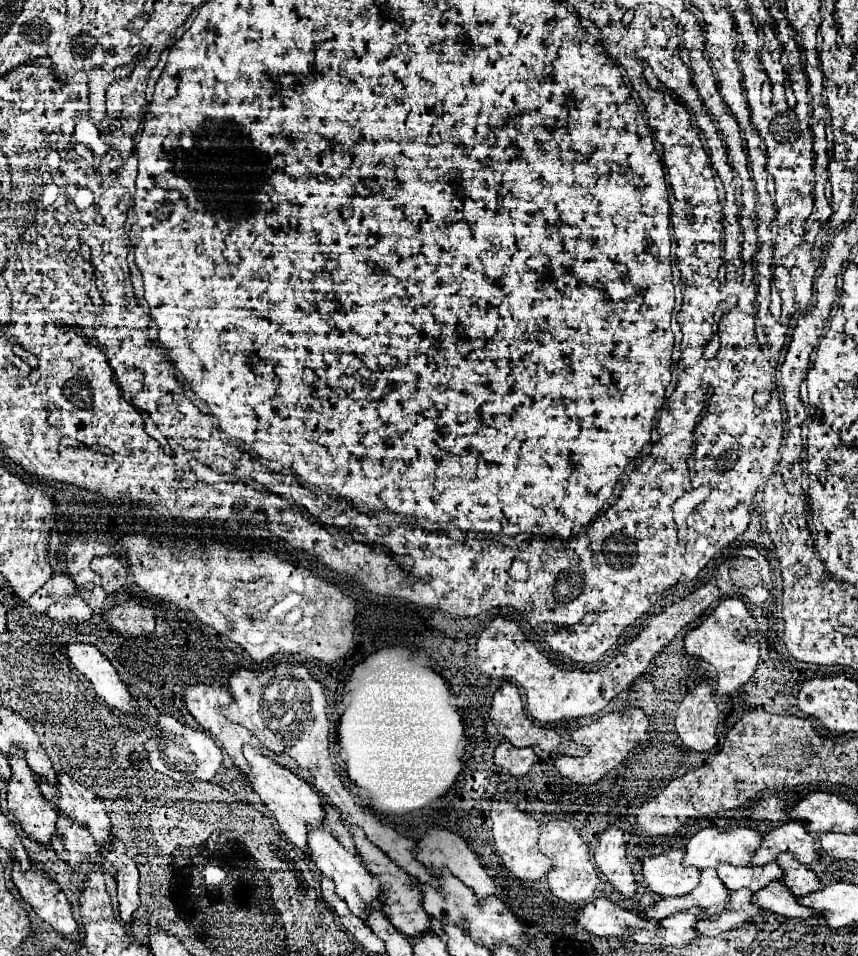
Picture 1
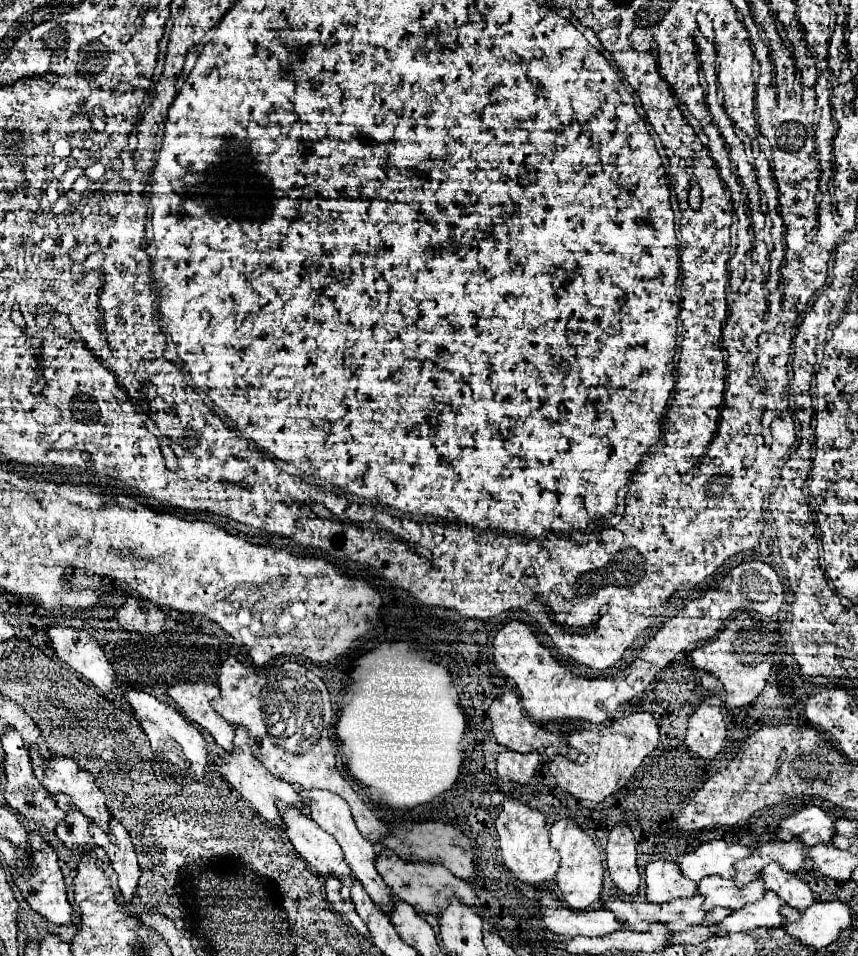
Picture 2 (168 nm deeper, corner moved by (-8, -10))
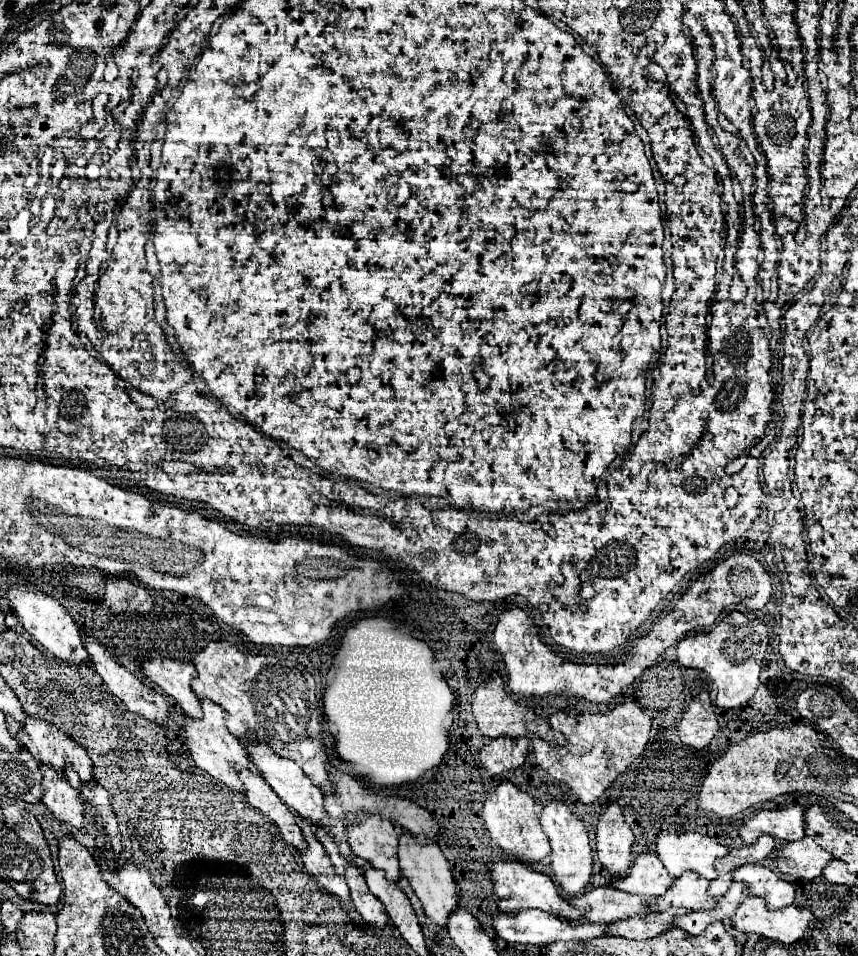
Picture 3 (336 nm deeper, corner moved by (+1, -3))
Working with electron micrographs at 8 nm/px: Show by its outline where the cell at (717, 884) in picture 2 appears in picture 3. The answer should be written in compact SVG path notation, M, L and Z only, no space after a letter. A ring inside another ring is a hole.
M686 871L686 875L680 875L678 879L674 879L674 885L670 887L670 891L666 891L664 897L660 897L656 901L656 909L672 909L672 907L684 907L684 909L692 909L692 911L706 911L712 909L718 899L708 895L708 885L710 881L700 877L694 871Z

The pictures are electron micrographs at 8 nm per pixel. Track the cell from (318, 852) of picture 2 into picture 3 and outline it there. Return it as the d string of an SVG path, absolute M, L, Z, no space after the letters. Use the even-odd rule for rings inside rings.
M240 769L238 775L244 783L246 799L252 803L252 807L262 811L262 815L266 815L270 821L278 825L282 839L286 839L286 843L290 843L298 851L306 851L308 843L302 837L302 829L296 823L294 811L290 811L286 803L282 803L282 799L272 791L266 779L258 771L248 771L248 769Z

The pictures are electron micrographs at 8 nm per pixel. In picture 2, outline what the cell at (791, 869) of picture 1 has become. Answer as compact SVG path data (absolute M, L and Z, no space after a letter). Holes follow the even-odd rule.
M771 862L763 872L759 874L765 882L765 890L773 890L783 902L787 902L791 908L805 910L809 904L813 904L813 892L811 888L801 882L795 874L785 872L779 864Z

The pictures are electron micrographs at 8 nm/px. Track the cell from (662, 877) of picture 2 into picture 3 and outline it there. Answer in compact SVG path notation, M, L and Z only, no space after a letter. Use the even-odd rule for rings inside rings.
M646 853L638 855L628 875L614 881L612 887L640 897L660 897L672 887L672 883L674 879L662 867L660 859L654 853Z

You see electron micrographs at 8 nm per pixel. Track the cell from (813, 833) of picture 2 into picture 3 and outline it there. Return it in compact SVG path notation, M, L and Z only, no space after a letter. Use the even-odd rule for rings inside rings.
M794 805L782 811L760 811L740 827L738 835L744 843L752 843L764 833L782 841L798 841L804 837L806 809L806 805Z

